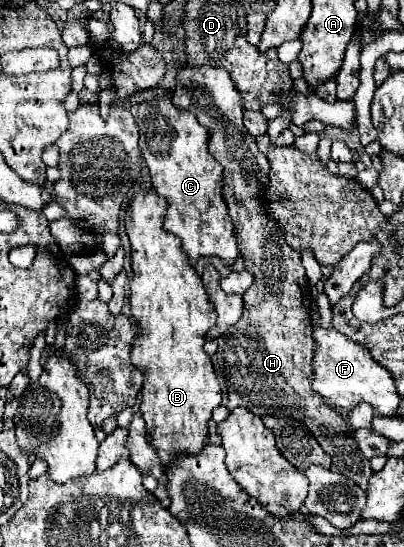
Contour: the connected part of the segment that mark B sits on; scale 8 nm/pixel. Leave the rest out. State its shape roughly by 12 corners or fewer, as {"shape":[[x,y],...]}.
{"shape":[[138,192],[132,364],[166,466],[208,442],[214,304],[166,200]]}

